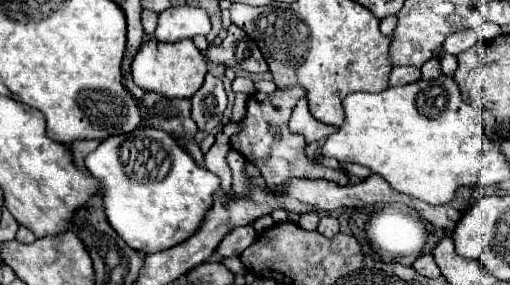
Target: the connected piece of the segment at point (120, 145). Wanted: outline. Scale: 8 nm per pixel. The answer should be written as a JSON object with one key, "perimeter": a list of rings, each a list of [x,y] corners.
{"perimeter":[[[152,127],[108,137],[84,161],[102,185],[108,223],[132,249],[144,253],[164,251],[186,241],[206,217],[214,191],[220,189],[218,175],[200,167],[166,131]]]}

